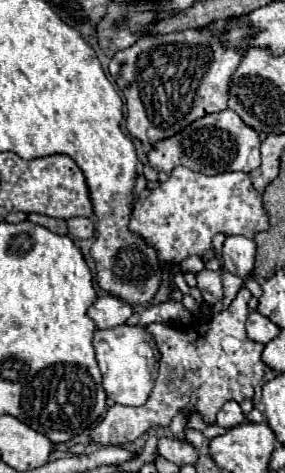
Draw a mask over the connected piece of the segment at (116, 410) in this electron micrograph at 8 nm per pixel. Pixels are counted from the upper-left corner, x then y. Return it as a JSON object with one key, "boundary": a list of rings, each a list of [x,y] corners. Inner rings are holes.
{"boundary":[[[240,289],[236,299],[228,309],[214,313],[214,317],[200,324],[196,333],[190,329],[174,329],[164,323],[150,323],[146,333],[150,333],[160,351],[160,371],[154,383],[154,389],[148,401],[140,407],[128,405],[112,405],[106,413],[96,421],[90,429],[90,441],[96,445],[126,445],[132,443],[142,433],[168,427],[170,421],[182,411],[184,415],[198,413],[202,415],[206,425],[216,423],[216,413],[224,405],[224,401],[244,401],[254,395],[254,389],[262,383],[264,361],[262,361],[262,343],[250,341],[246,337],[246,319],[248,319],[248,299],[252,293],[248,289]]]}

